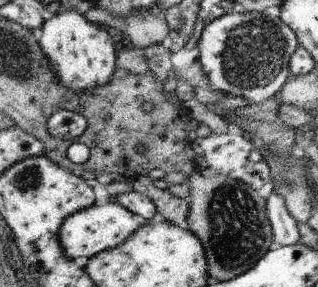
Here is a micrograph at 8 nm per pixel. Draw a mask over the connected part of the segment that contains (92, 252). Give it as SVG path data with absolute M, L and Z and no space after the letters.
M116 198L104 205L94 205L89 209L69 217L61 228L61 245L65 247L65 253L70 258L86 256L89 259L106 252L107 249L115 249L120 245L126 244L130 237L133 237L141 228L140 223L136 221L136 214L127 209Z

